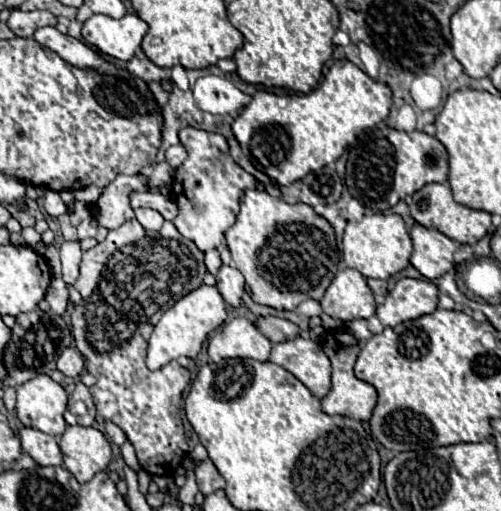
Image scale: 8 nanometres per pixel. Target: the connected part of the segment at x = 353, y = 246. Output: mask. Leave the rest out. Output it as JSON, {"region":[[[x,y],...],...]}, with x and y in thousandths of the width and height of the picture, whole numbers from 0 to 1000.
{"region":[[[745,417],[729,421],[721,432],[697,432],[685,456],[685,507],[693,523],[713,526],[725,542],[776,546],[780,538],[804,530],[816,519],[816,499],[824,495],[824,476],[800,421]]]}

